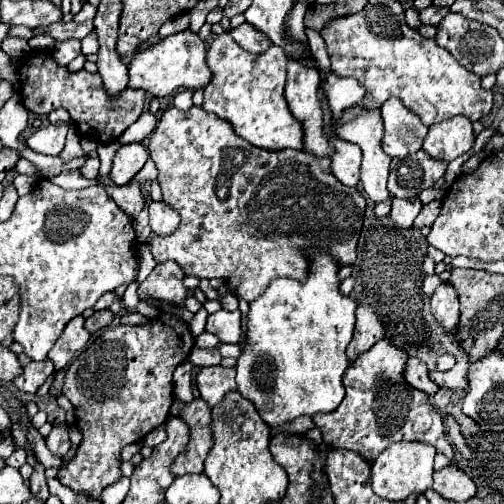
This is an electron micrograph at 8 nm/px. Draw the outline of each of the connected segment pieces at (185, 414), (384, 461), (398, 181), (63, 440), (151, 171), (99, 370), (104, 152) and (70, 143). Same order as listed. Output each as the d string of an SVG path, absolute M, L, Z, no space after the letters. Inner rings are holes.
M198 398L187 403L179 417L189 426L190 441L186 451L172 461L170 471L174 477L188 475L188 473L202 473L204 459L214 443L214 437L210 431L210 423L212 423L210 407L208 403L204 403L204 399Z
M392 443L372 461L372 489L376 495L390 501L404 501L410 493L424 493L432 487L432 467L434 467L436 449L426 443Z
M422 149L400 159L390 171L388 191L392 197L416 197L420 191L434 187L444 177L448 163L428 157Z
M54 425L50 435L46 437L46 447L54 453L64 457L70 449L70 435L68 435L68 427L66 425Z
M148 159L146 165L140 169L140 173L134 177L134 181L138 183L144 183L144 181L158 181L158 171L154 167L154 163Z
M160 309L158 317L150 319L150 323L146 325L116 325L106 329L94 343L88 345L86 351L76 357L76 361L66 371L62 393L76 407L78 429L82 431L84 439L76 455L58 471L58 481L62 485L70 487L74 493L104 491L122 477L120 451L128 444L140 442L150 431L166 421L174 391L172 373L182 361L186 361L192 347L194 337L190 333L190 327L176 313Z
M110 141L110 143L100 143L98 145L98 157L100 157L100 179L106 179L108 177L108 171L110 171L110 165L112 165L112 159L116 155L116 151L120 149L120 143L118 141Z
M71 120L71 131L68 133L68 141L66 141L66 147L64 147L64 151L60 153L60 157L64 159L64 161L70 161L70 159L76 159L76 157L84 157L84 159L88 159L88 155L82 151L82 147L78 145L78 133L76 133L76 124Z

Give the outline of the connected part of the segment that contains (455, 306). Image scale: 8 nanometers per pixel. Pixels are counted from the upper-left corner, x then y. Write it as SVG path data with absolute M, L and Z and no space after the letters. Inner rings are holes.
M442 283L434 291L434 295L432 295L432 313L436 315L436 319L448 331L452 331L456 327L458 315L460 315L460 303L458 303L456 289L450 283Z

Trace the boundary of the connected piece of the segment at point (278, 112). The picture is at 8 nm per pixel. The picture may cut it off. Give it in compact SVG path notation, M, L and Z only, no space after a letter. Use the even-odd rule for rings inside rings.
M222 33L214 39L206 55L208 67L214 73L212 83L204 89L204 111L214 113L228 121L234 133L254 147L266 151L300 149L302 147L302 125L288 111L284 99L286 83L286 57L280 47L270 47L262 55L252 55L240 49L230 33Z

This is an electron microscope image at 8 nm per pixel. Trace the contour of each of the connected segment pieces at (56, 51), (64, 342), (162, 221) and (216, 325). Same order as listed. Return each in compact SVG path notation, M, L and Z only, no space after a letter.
M76 39L58 41L52 49L52 57L60 67L66 67L78 55L80 55L80 41L76 41Z
M74 317L64 329L64 335L60 335L56 345L48 353L48 359L54 363L56 371L66 369L68 363L86 347L88 339L90 333L84 329L84 317Z
M148 201L148 209L150 209L150 227L152 227L152 235L172 235L180 223L180 215L168 207L166 203L156 203L156 201Z
M224 309L208 315L206 319L206 331L218 335L222 343L238 343L242 337L240 329L240 311L228 313Z

